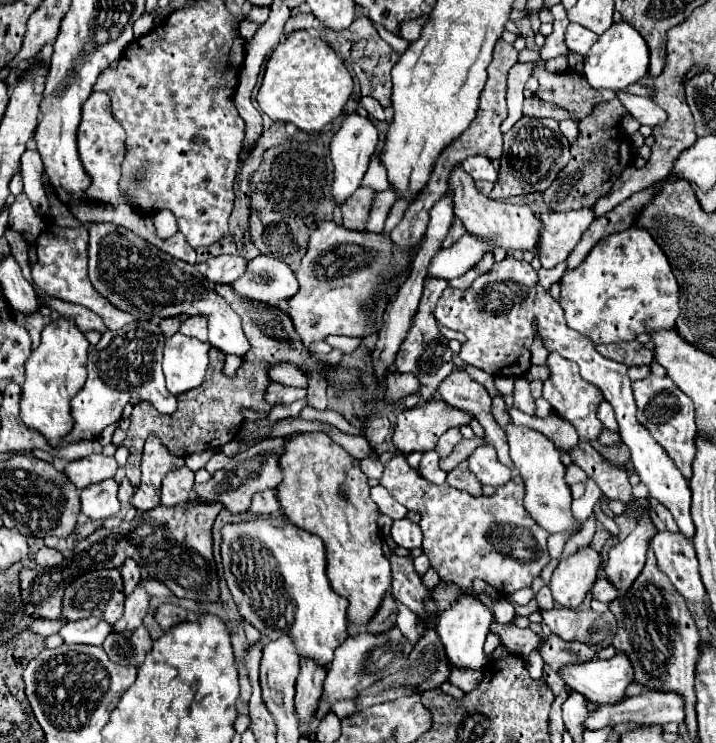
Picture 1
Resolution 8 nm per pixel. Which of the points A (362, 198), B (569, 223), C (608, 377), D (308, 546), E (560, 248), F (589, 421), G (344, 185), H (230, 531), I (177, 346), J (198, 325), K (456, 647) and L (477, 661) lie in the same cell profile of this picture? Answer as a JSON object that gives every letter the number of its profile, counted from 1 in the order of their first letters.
{"A":1,"B":2,"C":3,"D":4,"E":2,"F":5,"G":6,"H":4,"I":7,"J":8,"K":9,"L":9}

